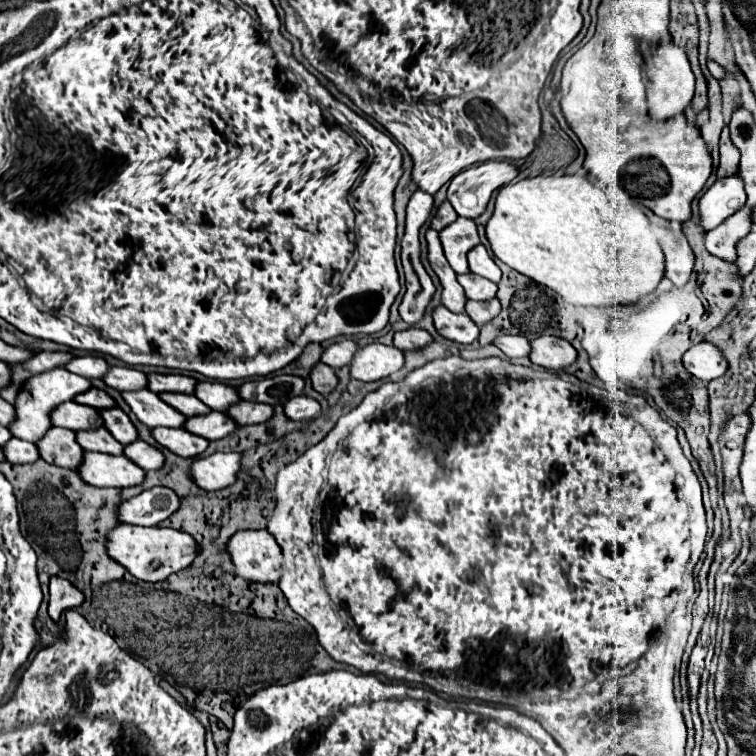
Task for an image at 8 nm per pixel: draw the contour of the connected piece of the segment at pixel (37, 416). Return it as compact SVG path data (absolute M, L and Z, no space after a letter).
M54 368L46 374L34 376L30 382L26 382L24 390L18 394L18 402L14 404L14 408L18 410L18 422L14 422L14 426L10 426L10 432L20 440L38 442L52 428L52 420L50 420L52 410L56 410L58 404L62 404L66 400L74 400L78 396L78 392L86 392L90 388L92 388L92 384L88 378L72 374L66 368Z

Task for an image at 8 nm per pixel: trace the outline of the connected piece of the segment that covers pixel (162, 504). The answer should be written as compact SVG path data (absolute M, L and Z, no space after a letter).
M156 486L120 504L120 522L138 526L156 526L170 518L180 508L180 498L174 490Z

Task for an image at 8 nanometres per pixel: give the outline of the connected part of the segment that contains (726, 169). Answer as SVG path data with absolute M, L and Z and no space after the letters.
M724 128L722 136L720 136L720 166L718 166L718 176L734 174L738 170L738 162L740 162L738 148L732 144L728 128Z

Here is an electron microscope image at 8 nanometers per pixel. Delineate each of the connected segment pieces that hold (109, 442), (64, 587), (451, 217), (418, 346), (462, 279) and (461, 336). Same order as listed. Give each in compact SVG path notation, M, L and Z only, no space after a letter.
M84 430L76 432L78 442L82 442L82 448L88 452L104 452L104 454L114 454L120 456L124 454L124 444L120 444L108 430Z
M52 576L50 578L50 602L48 602L48 614L54 622L60 622L60 616L64 610L80 606L84 602L84 594L66 578Z
M446 200L446 202L442 202L442 206L440 206L438 212L436 212L436 216L434 216L434 220L432 220L432 228L434 228L434 230L442 230L442 228L446 228L446 224L452 224L456 218L458 218L456 210L454 210L452 204Z
M408 328L404 332L394 334L394 346L400 350L422 350L428 344L432 344L432 336L422 328Z
M460 274L458 276L458 282L462 284L468 300L492 300L496 298L496 292L498 292L498 286L478 274Z
M438 306L434 310L434 326L438 334L460 344L472 344L480 334L480 328L472 322L468 314L454 314L444 306Z

